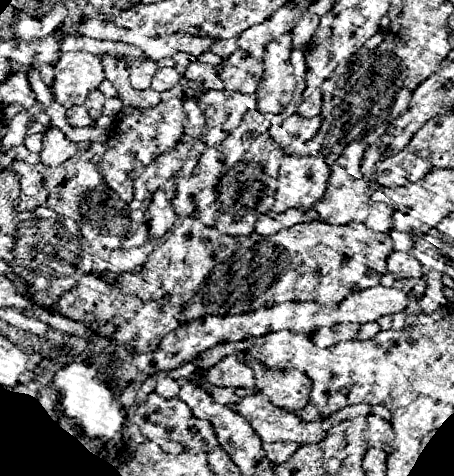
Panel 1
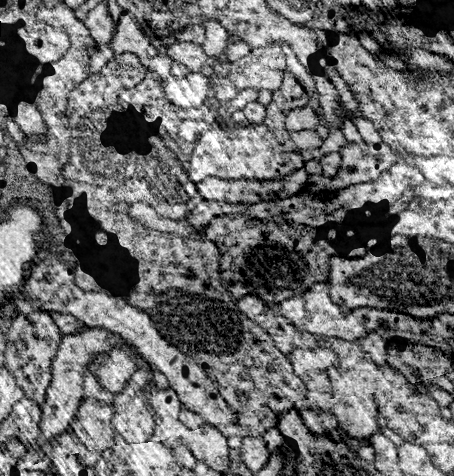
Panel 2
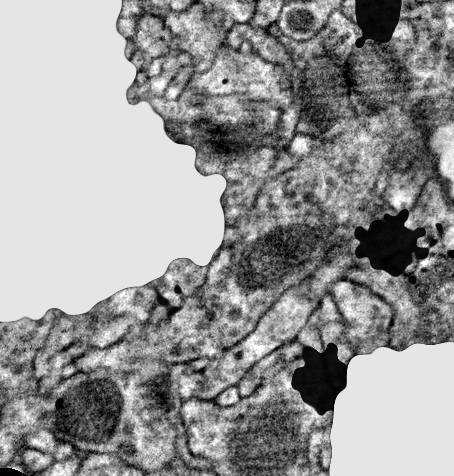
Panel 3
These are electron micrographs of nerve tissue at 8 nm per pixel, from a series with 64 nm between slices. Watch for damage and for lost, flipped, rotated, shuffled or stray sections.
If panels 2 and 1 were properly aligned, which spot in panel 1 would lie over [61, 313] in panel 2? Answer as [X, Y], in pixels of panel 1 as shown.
[161, 381]

